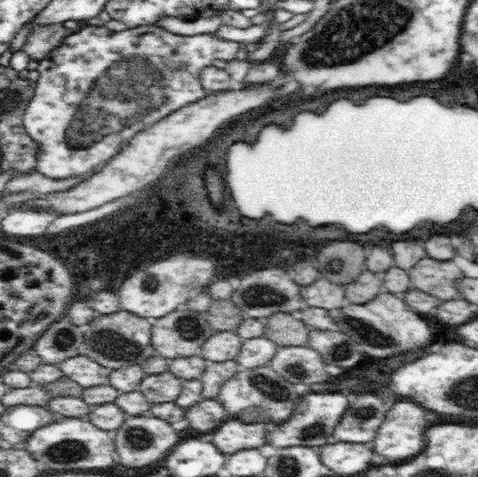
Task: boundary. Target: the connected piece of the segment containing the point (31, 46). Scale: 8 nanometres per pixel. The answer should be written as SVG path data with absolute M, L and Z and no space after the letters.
M62 23L39 25L34 27L21 51L26 52L32 60L42 60L46 54L55 50L70 31Z

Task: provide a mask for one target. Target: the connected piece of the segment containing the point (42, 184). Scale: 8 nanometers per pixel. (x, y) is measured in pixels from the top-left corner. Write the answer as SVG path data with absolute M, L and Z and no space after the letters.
M37 171L30 174L22 174L14 176L8 184L5 192L20 192L20 190L29 190L30 192L38 192L42 196L67 191L78 183L85 181L90 174L82 174L82 176L68 176L68 178L48 178L44 174Z

